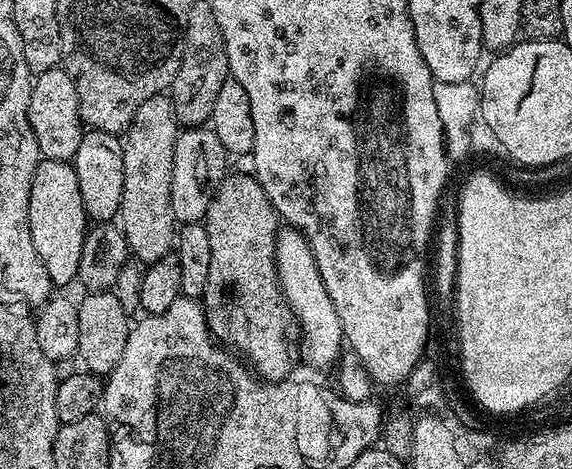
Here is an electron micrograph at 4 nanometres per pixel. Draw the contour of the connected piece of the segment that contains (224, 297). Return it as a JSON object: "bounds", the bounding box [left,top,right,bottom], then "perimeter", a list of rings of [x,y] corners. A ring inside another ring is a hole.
{"bounds":[200,175,300,379],"perimeter":[[[227,175],[214,191],[204,223],[212,245],[212,266],[208,266],[208,286],[200,303],[206,310],[210,335],[241,357],[261,379],[287,379],[293,373],[300,329],[278,284],[274,247],[280,217],[268,194],[259,189],[253,175]]]}

